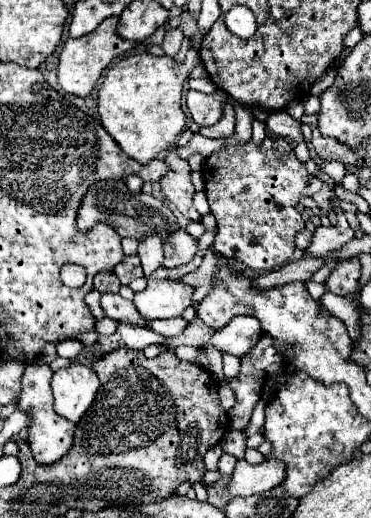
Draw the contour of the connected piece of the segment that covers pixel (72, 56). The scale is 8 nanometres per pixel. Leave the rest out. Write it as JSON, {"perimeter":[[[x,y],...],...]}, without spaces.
{"perimeter":[[[106,18],[94,32],[90,32],[88,36],[82,36],[82,38],[68,38],[64,42],[64,48],[60,52],[60,58],[58,58],[58,84],[62,86],[64,92],[68,94],[76,94],[80,98],[86,98],[96,80],[102,76],[102,72],[108,68],[108,64],[122,56],[124,52],[132,50],[134,44],[128,42],[128,40],[122,40],[118,34],[116,34],[116,24],[118,24],[118,18]]]}

